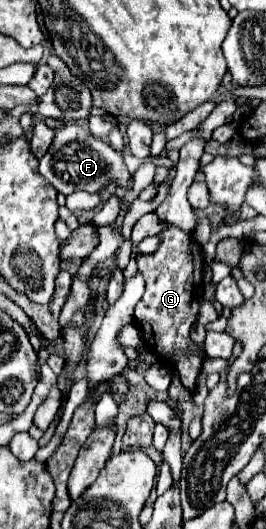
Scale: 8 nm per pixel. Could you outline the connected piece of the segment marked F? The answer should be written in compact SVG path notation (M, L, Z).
M65 124L55 128L55 140L47 154L39 160L41 176L59 192L59 194L73 194L77 190L85 190L89 194L99 194L109 184L119 188L129 188L129 180L133 174L127 170L127 164L109 142L93 136L89 130L77 124Z

